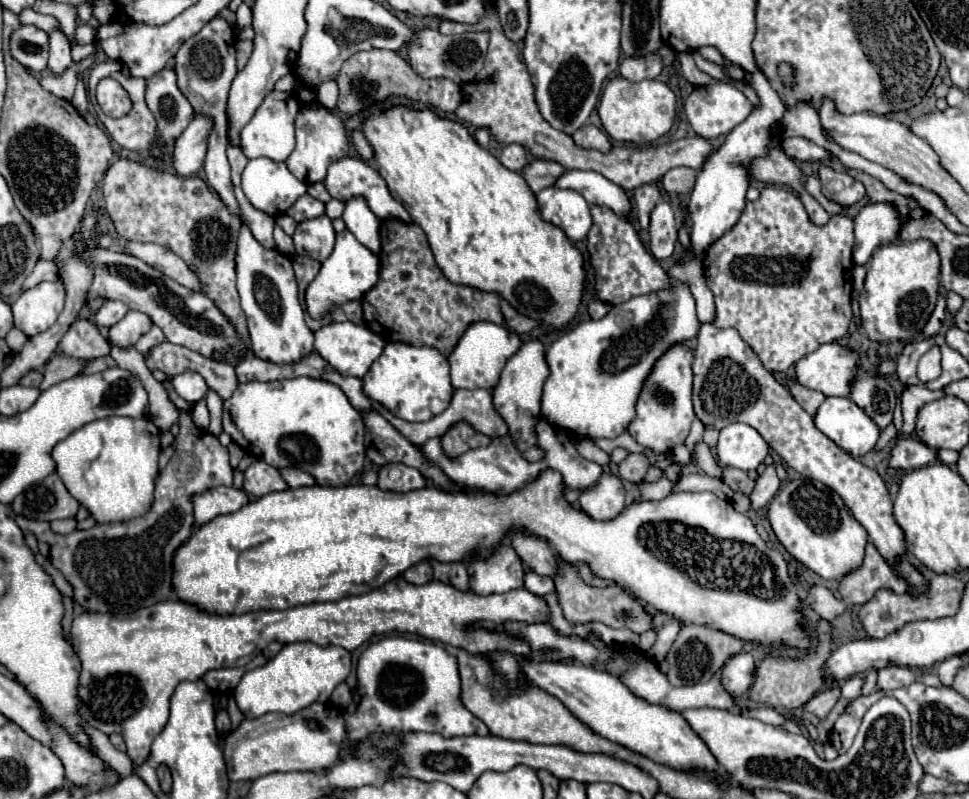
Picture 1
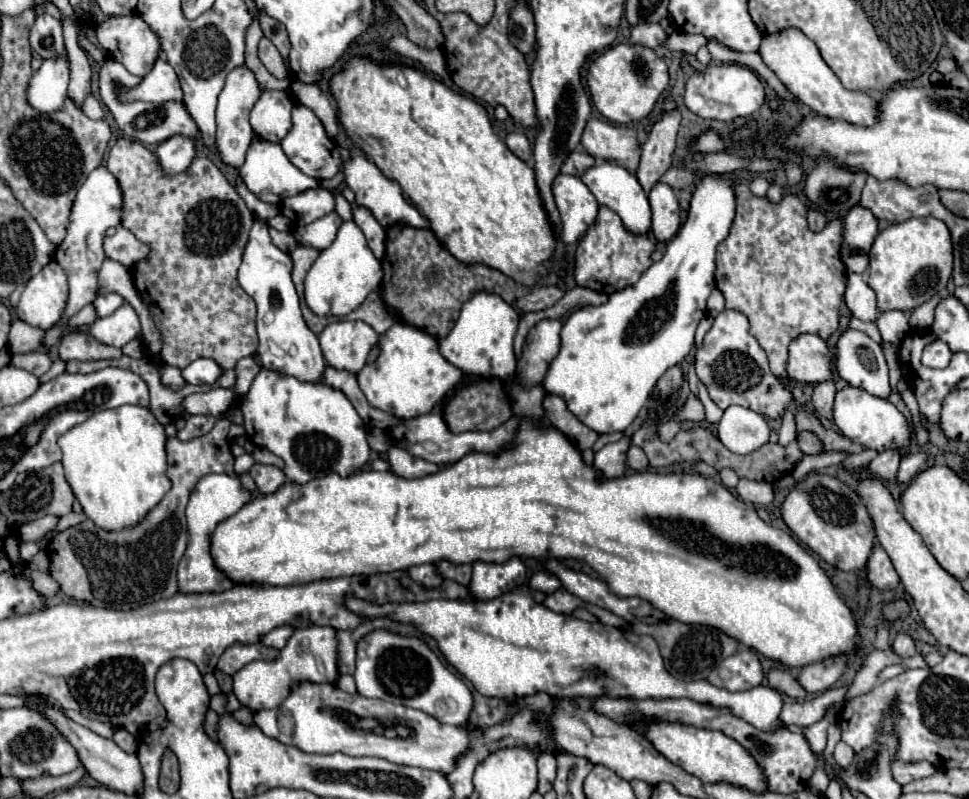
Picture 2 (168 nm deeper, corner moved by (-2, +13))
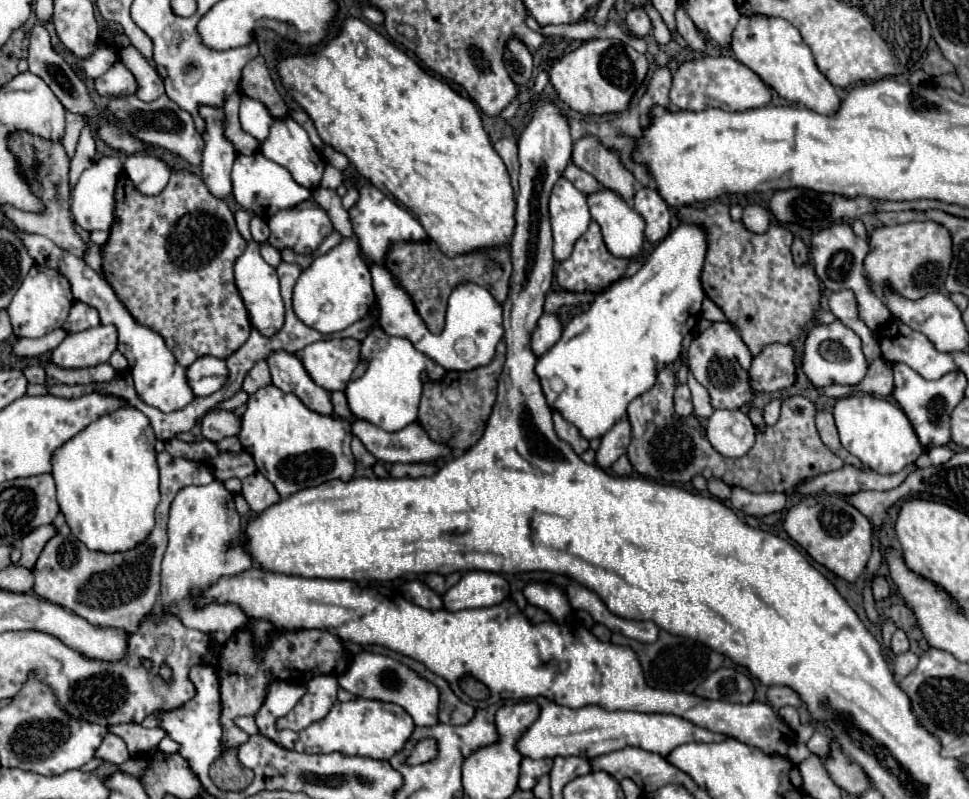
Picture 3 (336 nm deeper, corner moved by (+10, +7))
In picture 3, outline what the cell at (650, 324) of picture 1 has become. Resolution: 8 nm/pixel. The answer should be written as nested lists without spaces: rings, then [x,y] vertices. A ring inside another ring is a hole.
[[[678,225],[648,257],[640,271],[630,277],[610,285],[606,291],[598,293],[588,311],[580,311],[564,327],[560,341],[538,357],[536,375],[540,377],[544,397],[548,405],[558,411],[566,421],[576,425],[588,441],[602,437],[618,419],[626,415],[628,403],[646,393],[660,369],[674,363],[680,355],[682,339],[696,327],[700,319],[700,307],[704,291],[700,285],[700,271],[706,255],[706,233],[696,225]]]

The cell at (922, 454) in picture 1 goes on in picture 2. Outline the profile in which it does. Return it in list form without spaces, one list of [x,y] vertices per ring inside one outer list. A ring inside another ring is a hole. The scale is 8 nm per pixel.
[[[888,449],[888,451],[880,453],[874,461],[870,461],[870,473],[884,481],[894,479],[899,469],[900,459],[902,457],[900,457],[898,449]]]

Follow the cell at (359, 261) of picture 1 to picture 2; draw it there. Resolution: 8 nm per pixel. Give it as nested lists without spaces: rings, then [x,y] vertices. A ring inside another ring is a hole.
[[[344,221],[338,229],[338,235],[334,243],[320,251],[318,259],[310,267],[306,281],[304,281],[304,297],[306,305],[316,315],[334,315],[342,317],[354,311],[370,291],[378,287],[382,279],[382,267],[380,261],[370,251],[366,237],[362,235],[362,229],[354,221]]]

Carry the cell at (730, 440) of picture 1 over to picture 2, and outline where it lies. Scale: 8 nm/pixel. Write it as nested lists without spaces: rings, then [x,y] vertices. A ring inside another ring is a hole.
[[[732,405],[724,411],[718,423],[718,437],[726,449],[738,455],[748,455],[768,441],[770,429],[762,415]]]

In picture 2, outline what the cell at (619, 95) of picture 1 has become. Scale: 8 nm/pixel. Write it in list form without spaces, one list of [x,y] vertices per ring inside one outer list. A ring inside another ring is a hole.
[[[612,45],[602,51],[590,65],[588,87],[596,109],[614,123],[638,123],[646,119],[660,99],[660,93],[668,87],[670,75],[666,63],[646,47]]]

